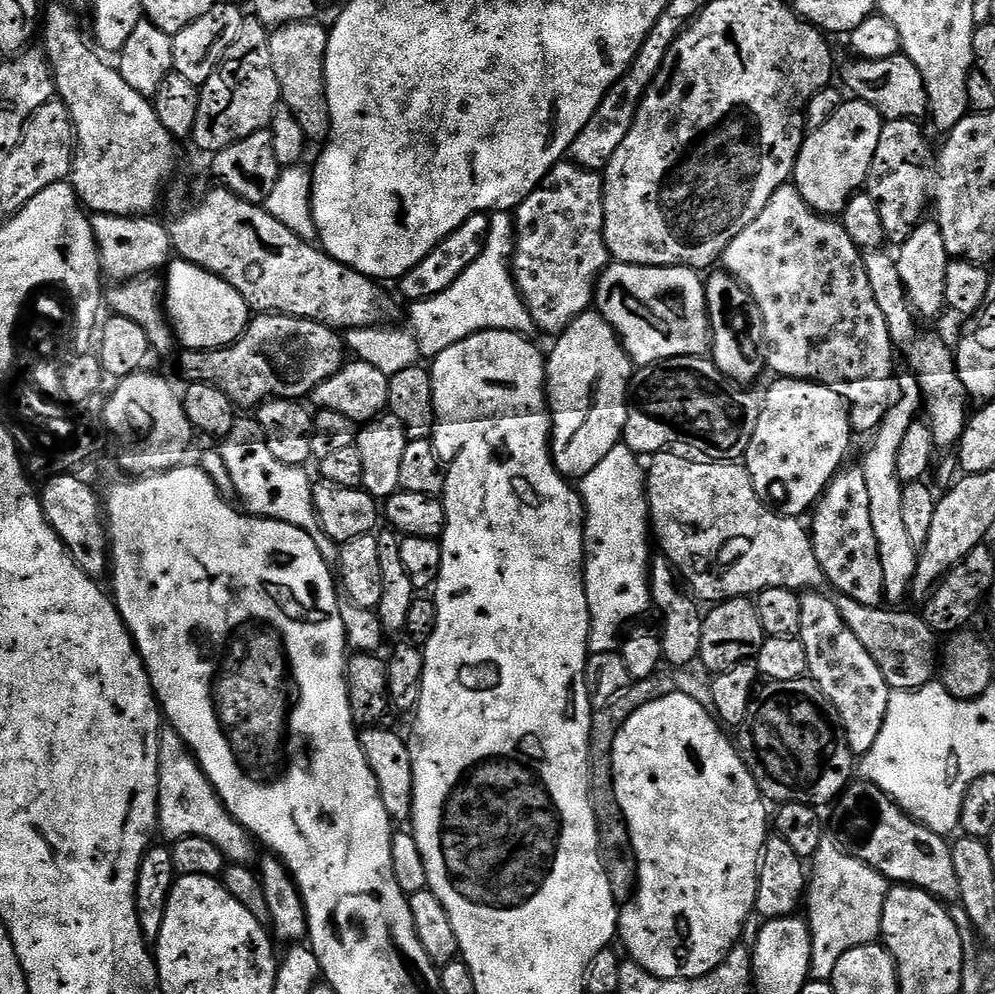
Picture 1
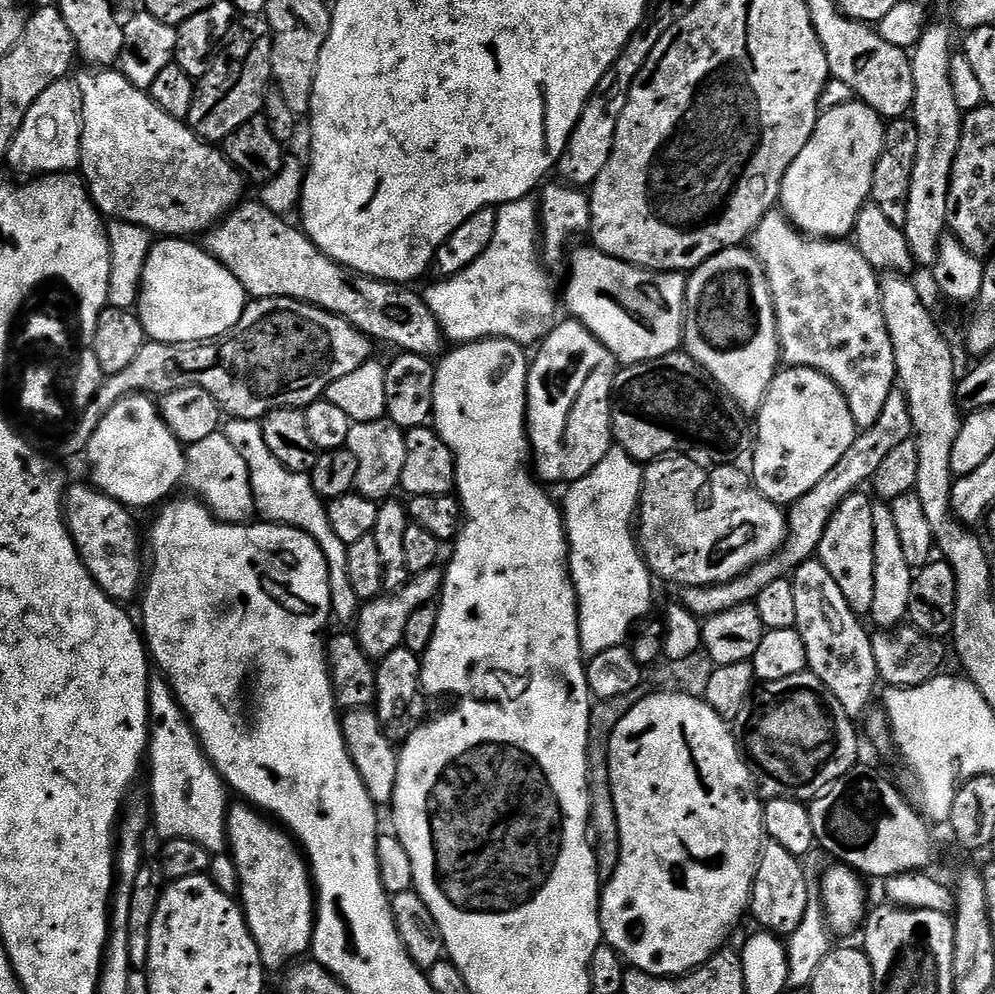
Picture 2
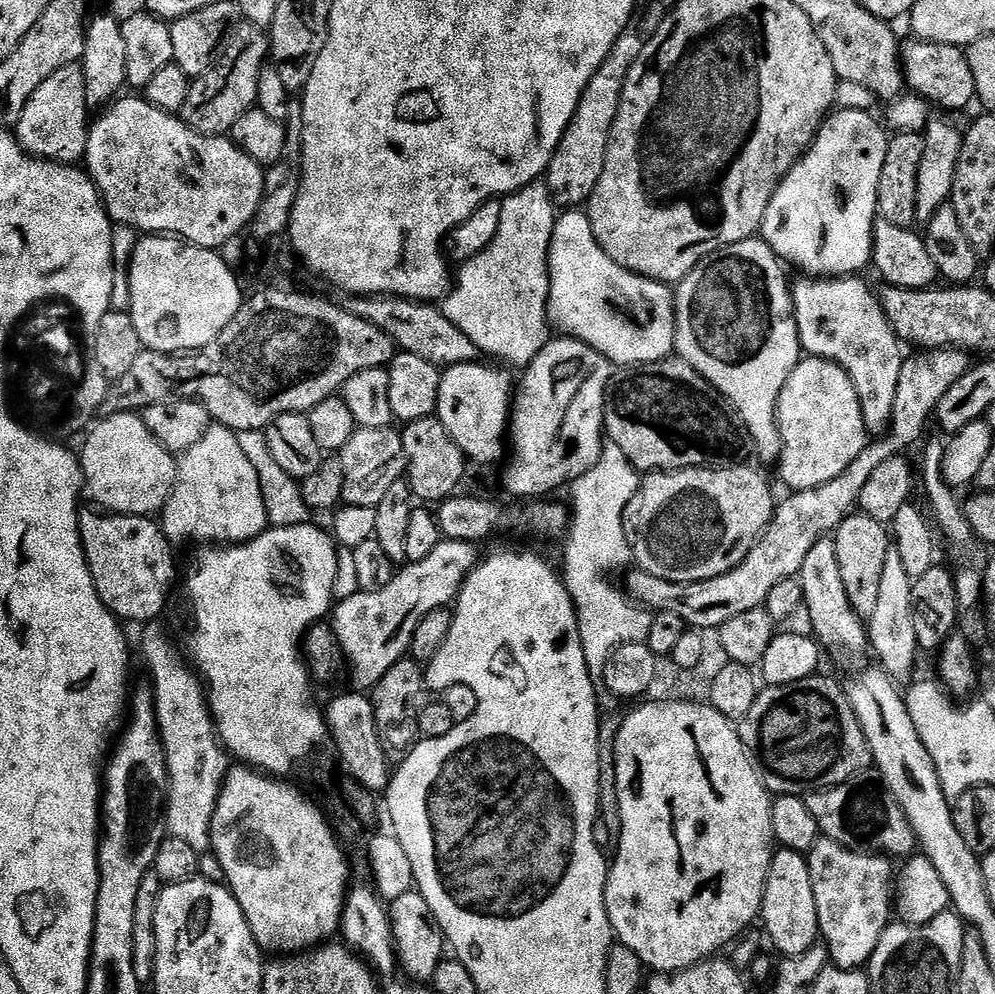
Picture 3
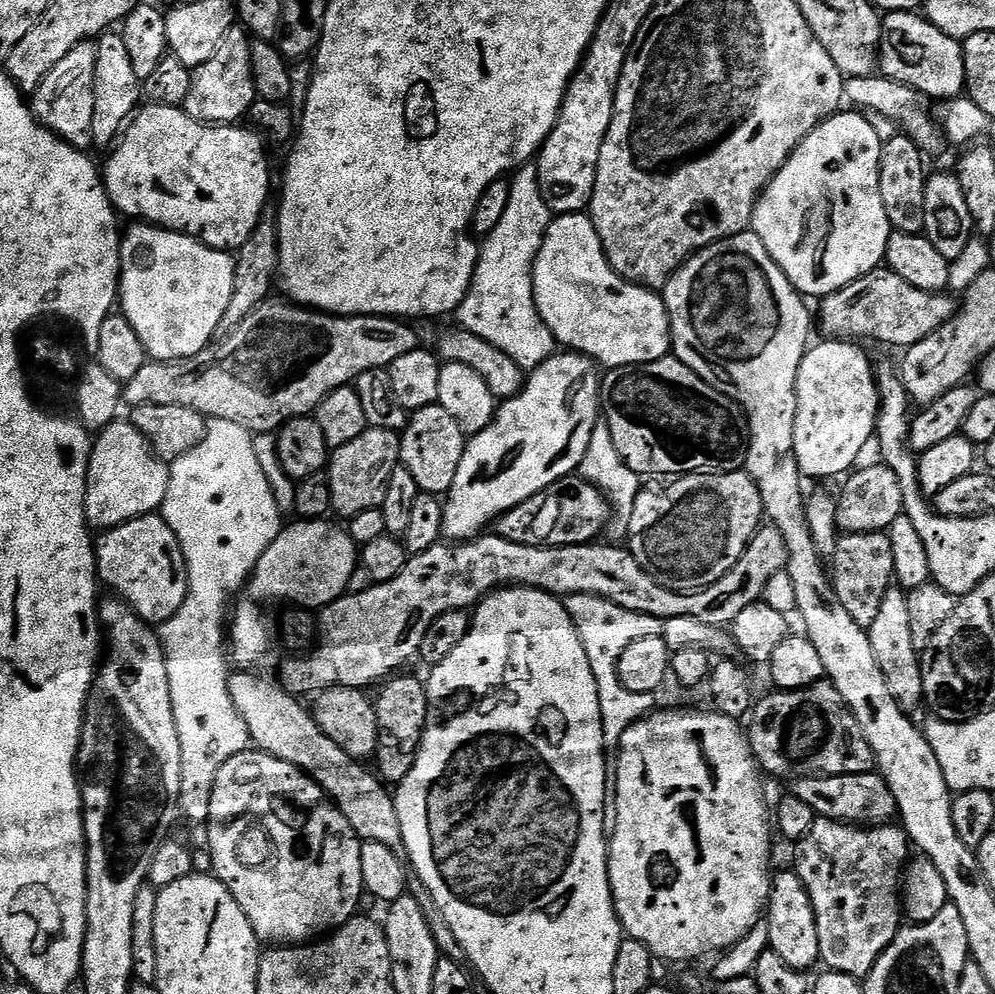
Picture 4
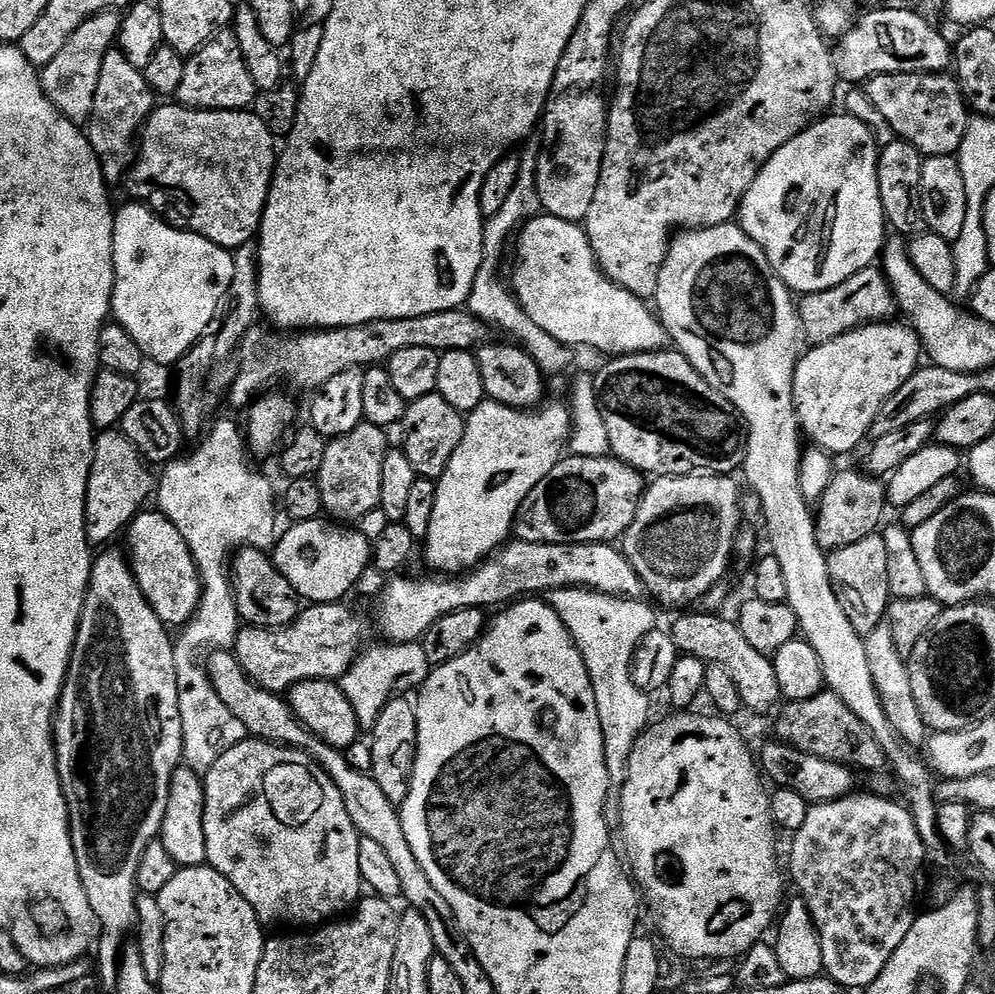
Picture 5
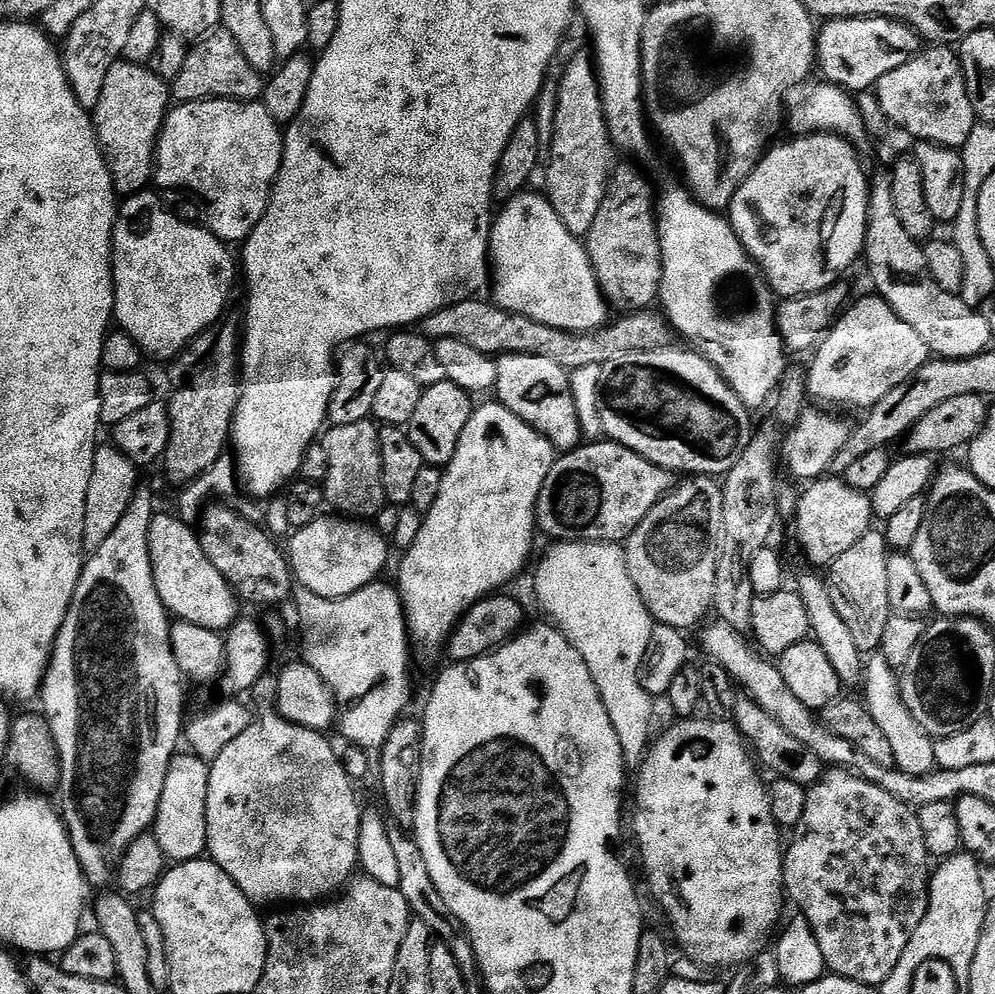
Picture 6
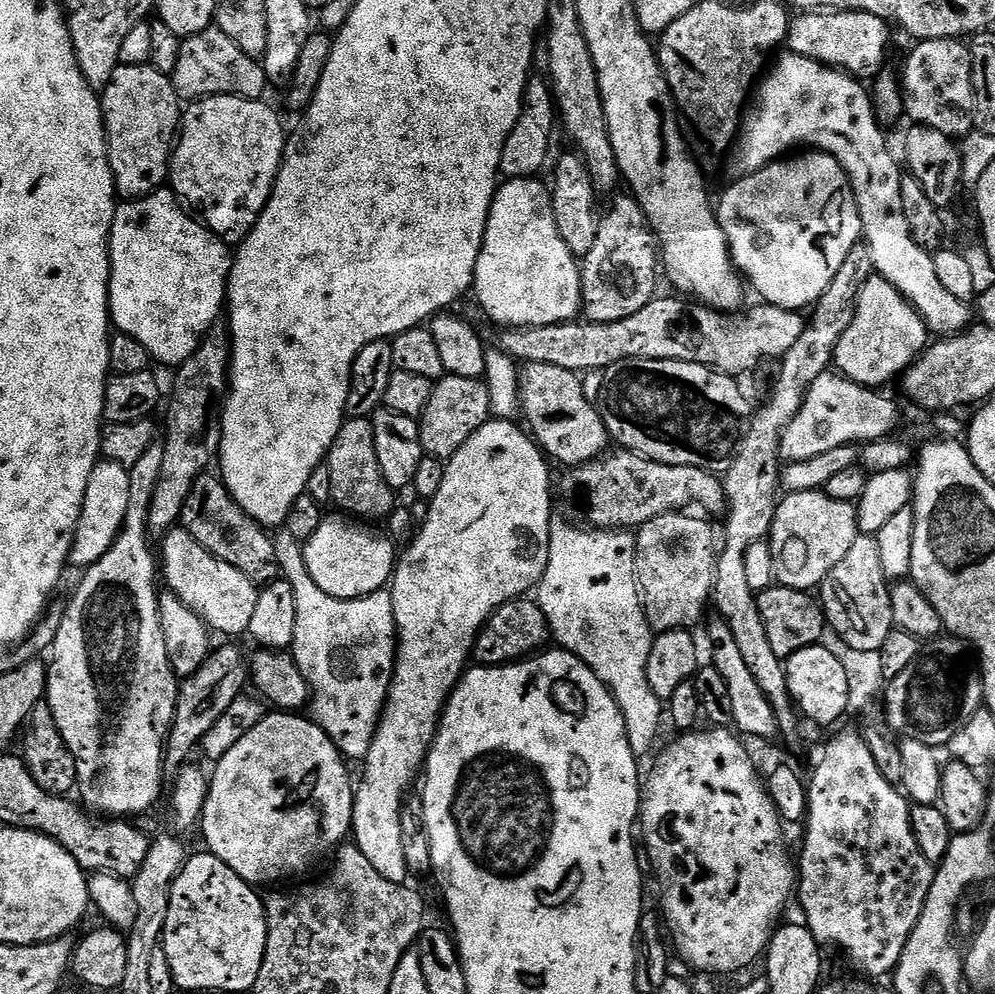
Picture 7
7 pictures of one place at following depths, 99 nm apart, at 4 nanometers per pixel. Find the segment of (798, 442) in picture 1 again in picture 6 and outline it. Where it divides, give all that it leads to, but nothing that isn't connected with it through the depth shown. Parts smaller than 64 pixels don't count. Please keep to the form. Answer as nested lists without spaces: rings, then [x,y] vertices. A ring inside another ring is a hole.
[[[879,294],[871,295],[862,297],[857,304],[855,301],[837,319],[815,349],[812,365],[807,365],[808,395],[820,403],[817,405],[833,409],[872,408],[930,359],[926,342],[894,314]]]

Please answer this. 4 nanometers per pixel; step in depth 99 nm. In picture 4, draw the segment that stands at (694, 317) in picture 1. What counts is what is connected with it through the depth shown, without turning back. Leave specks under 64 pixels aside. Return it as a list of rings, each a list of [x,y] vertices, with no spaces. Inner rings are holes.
[[[573,212],[557,215],[553,219],[544,236],[542,250],[538,250],[532,281],[538,314],[554,334],[557,345],[574,352],[583,352],[605,369],[645,364],[663,360],[669,355],[672,328],[668,325],[668,308],[664,304],[663,295],[659,291],[623,280],[612,269],[598,238],[598,230],[594,230],[591,215]]]

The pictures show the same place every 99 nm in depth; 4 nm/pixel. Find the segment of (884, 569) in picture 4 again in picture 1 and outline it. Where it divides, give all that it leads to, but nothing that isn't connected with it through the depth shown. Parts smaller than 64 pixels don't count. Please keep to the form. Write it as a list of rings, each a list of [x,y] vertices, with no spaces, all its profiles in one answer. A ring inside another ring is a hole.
[[[863,467],[837,472],[824,495],[816,501],[811,516],[812,545],[825,581],[833,584],[836,592],[854,598],[854,602],[862,602],[862,606],[881,607],[885,603],[882,558],[878,558],[878,538],[874,538],[874,526],[870,522],[870,493],[866,491]]]

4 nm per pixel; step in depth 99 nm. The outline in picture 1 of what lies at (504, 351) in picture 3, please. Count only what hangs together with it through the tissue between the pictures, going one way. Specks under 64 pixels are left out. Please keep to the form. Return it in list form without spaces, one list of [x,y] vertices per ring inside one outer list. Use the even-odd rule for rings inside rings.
[[[504,210],[493,211],[490,216],[490,230],[486,238],[486,246],[482,250],[482,254],[478,254],[474,266],[470,266],[470,270],[466,270],[466,274],[462,278],[458,278],[458,282],[454,282],[454,286],[450,286],[450,290],[442,290],[442,294],[438,294],[429,300],[415,301],[409,307],[412,308],[408,312],[408,320],[412,323],[410,331],[416,337],[416,351],[421,357],[434,358],[438,354],[442,354],[442,350],[450,350],[450,346],[470,338],[475,332],[528,334],[533,331],[532,319],[526,310],[524,299],[521,298],[520,292],[516,288],[516,280],[512,276],[510,267],[512,253],[515,250],[516,225],[513,217]]]

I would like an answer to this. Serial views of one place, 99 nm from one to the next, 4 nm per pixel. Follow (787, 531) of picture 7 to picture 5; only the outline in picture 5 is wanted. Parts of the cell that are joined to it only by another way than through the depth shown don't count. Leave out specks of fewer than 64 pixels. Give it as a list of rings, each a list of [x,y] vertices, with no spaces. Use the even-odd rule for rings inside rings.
[[[860,470],[837,471],[830,482],[830,490],[826,490],[814,512],[816,537],[820,547],[825,553],[829,553],[836,548],[851,546],[852,543],[873,535],[881,527],[880,519],[884,516],[884,508],[886,509],[886,488],[879,479]]]

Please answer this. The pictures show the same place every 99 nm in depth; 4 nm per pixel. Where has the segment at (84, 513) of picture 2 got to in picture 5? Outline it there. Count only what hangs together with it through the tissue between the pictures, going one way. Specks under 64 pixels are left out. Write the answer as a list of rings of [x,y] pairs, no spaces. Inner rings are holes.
[[[141,510],[128,525],[126,555],[138,586],[150,602],[154,614],[158,614],[163,624],[183,626],[192,619],[200,605],[200,575],[192,551],[186,546],[186,538],[178,534],[174,522],[170,522],[170,518],[163,516],[159,510],[148,511]]]

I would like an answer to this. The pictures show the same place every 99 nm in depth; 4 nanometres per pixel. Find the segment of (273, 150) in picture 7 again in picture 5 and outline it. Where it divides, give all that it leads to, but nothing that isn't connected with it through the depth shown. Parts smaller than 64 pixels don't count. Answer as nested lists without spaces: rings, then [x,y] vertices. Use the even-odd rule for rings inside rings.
[[[164,102],[148,117],[148,123],[142,129],[138,159],[127,177],[126,185],[136,195],[133,197],[148,202],[159,196],[164,200],[177,200],[181,214],[188,216],[187,227],[191,231],[205,236],[218,246],[235,250],[257,239],[277,159],[277,137],[266,130],[266,122],[262,122],[255,111],[201,112],[199,108],[185,108],[179,102]]]

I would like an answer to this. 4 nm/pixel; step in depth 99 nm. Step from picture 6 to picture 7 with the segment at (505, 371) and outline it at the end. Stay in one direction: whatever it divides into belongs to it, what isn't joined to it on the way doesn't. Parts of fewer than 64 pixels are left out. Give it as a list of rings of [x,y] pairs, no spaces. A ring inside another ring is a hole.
[[[525,363],[520,374],[520,412],[527,431],[540,445],[545,457],[556,459],[568,468],[598,460],[610,448],[610,437],[599,407],[588,401],[580,380],[583,379],[577,373],[562,370],[562,366],[545,364]]]

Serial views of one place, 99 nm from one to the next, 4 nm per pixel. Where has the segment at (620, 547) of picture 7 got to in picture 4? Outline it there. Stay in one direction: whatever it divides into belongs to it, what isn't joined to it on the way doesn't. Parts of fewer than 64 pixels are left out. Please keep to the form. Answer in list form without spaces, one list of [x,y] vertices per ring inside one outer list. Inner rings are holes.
[[[570,596],[563,601],[563,606],[578,630],[578,638],[582,638],[582,650],[586,650],[594,682],[598,682],[598,706],[602,710],[604,747],[608,750],[619,749],[622,734],[626,734],[626,730],[630,730],[634,722],[649,715],[656,708],[656,704],[652,693],[638,694],[622,686],[618,678],[618,658],[622,658],[630,642],[638,642],[638,638],[661,635],[664,621],[655,620],[646,614],[622,610],[622,606],[604,600],[601,596]]]

